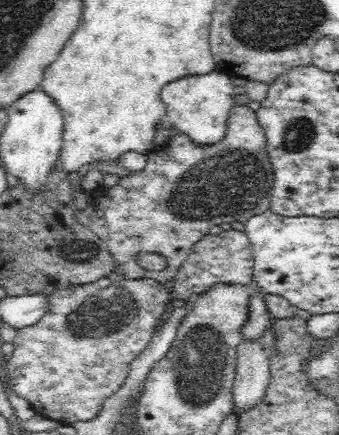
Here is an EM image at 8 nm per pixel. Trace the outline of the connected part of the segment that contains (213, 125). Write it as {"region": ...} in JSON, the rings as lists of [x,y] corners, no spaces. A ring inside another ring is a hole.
{"region":[[[221,71],[193,75],[166,84],[162,102],[173,128],[187,134],[196,144],[216,144],[226,136],[230,110],[235,107],[234,86],[230,76]]]}

